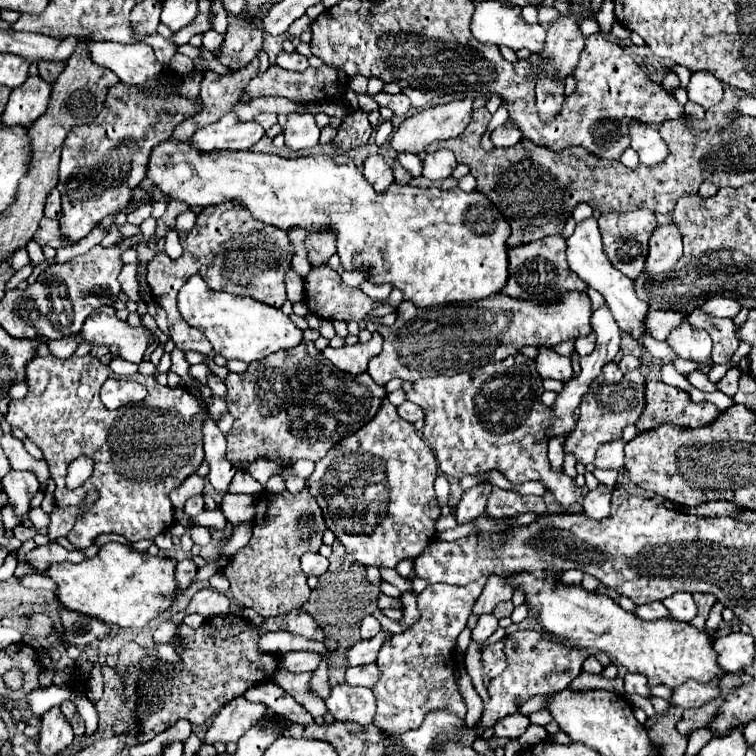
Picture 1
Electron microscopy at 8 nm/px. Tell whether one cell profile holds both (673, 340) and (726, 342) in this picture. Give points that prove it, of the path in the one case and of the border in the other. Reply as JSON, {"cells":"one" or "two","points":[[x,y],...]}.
{"cells":"two","points":[[687,318],[688,321],[692,324],[692,327],[696,327],[696,329],[706,330],[710,334],[710,337],[713,341],[711,359]]}

